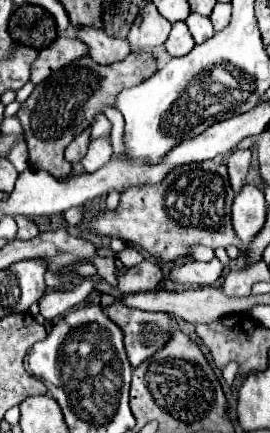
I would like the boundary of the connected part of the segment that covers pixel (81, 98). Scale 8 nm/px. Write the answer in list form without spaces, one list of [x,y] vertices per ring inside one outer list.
[[[146,51],[130,53],[124,61],[112,65],[96,65],[90,57],[82,57],[80,61],[60,69],[60,73],[54,73],[48,81],[40,83],[16,113],[24,127],[30,167],[48,171],[56,179],[68,179],[72,175],[72,165],[64,159],[64,149],[68,143],[82,133],[88,123],[92,123],[94,115],[100,113],[102,107],[112,105],[116,93],[142,83],[142,79],[148,79],[154,71],[156,59]]]

